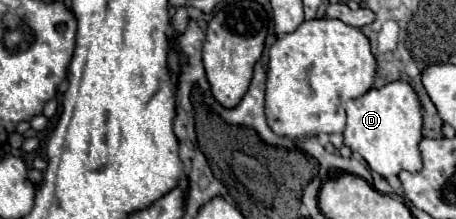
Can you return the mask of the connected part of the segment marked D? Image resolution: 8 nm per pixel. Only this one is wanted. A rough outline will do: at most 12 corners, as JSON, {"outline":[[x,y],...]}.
{"outline":[[417,93],[347,103],[343,141],[383,177],[423,165]]}

